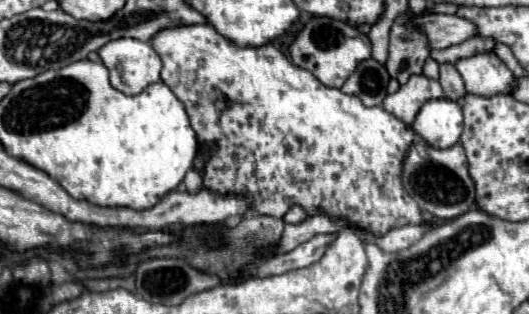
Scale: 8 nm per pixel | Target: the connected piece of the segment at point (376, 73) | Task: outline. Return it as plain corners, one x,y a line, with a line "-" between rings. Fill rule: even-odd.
367,59
359,63
355,73
341,87
341,91
359,97
365,105
381,105
387,95
387,83
387,69
375,59

